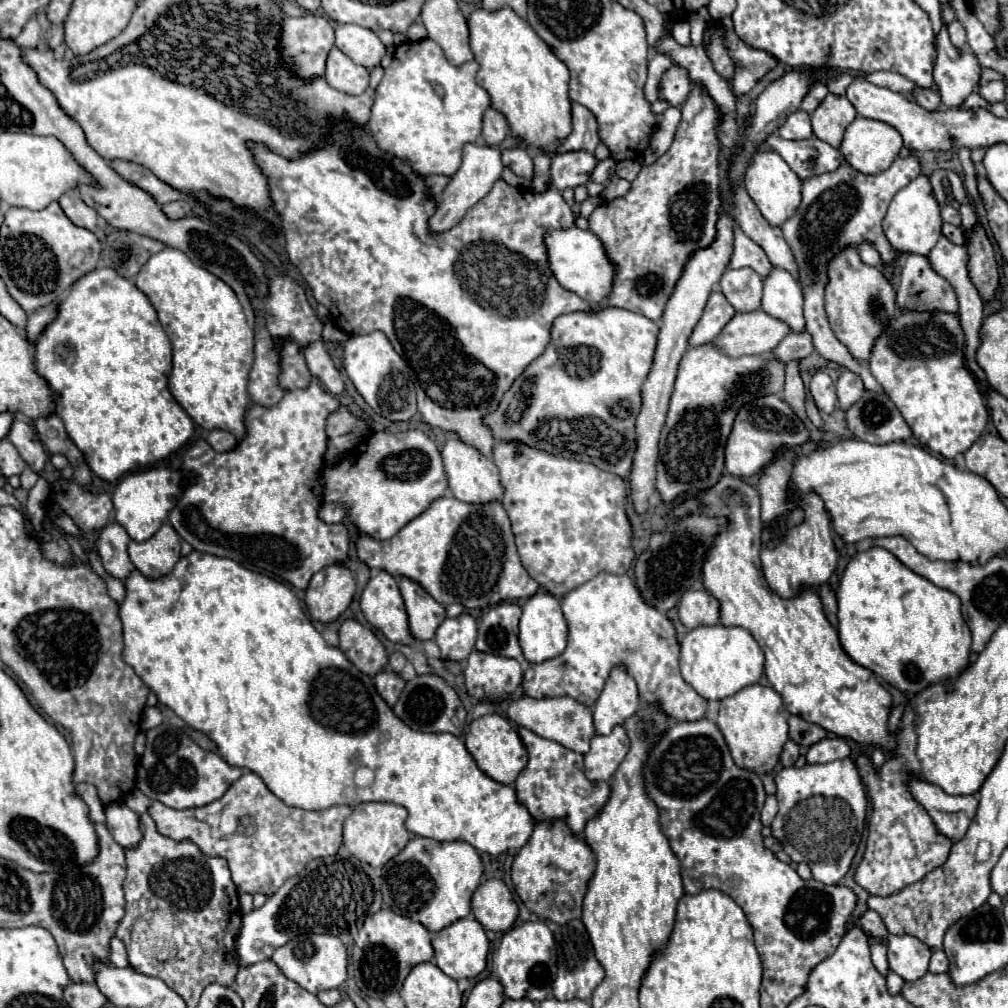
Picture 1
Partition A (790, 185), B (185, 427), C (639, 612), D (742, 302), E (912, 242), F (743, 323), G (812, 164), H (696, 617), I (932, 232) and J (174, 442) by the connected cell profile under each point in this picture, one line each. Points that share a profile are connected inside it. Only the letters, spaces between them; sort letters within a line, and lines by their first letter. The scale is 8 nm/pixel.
A
B J
C
D
E I
F
G
H

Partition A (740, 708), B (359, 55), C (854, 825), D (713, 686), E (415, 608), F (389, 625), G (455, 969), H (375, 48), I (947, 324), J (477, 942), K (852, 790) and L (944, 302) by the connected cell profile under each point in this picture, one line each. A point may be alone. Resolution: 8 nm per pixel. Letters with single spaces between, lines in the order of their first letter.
A
B H
C K
D
E
F
G J
I
L

